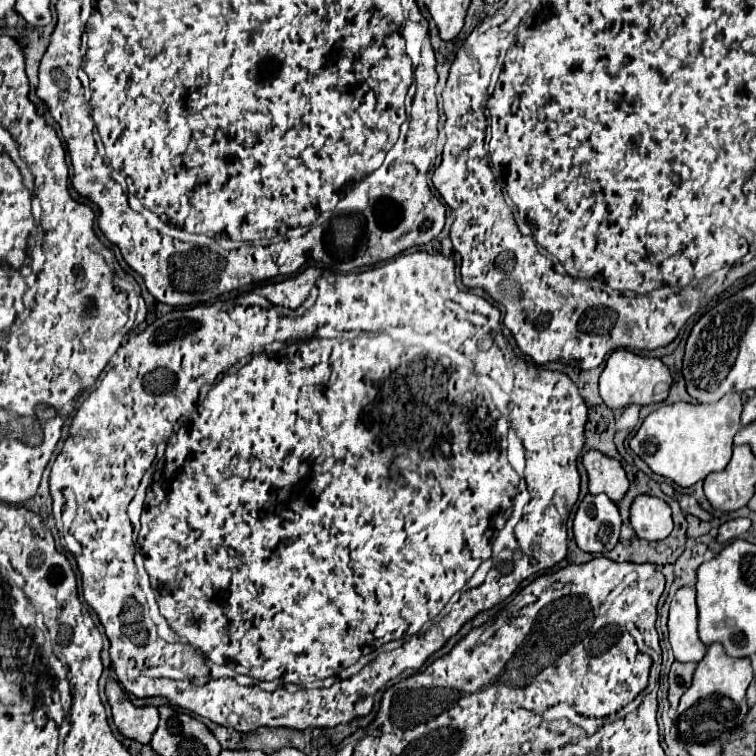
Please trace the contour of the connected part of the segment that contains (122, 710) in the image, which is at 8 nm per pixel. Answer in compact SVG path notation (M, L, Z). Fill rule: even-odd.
M106 682L106 696L112 706L112 718L122 736L140 744L150 744L150 736L158 728L158 710L154 706L136 708L118 682Z

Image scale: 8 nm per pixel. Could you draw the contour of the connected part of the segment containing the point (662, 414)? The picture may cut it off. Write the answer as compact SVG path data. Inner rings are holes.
M726 394L716 404L664 404L642 422L638 432L630 438L630 448L654 474L688 488L704 480L708 474L726 468L734 448L732 438L740 430L740 412L740 394Z

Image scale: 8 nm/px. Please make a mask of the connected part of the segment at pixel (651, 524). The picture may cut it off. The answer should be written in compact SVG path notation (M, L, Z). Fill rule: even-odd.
M638 496L630 508L630 524L638 538L648 542L664 540L672 532L670 506L654 496Z

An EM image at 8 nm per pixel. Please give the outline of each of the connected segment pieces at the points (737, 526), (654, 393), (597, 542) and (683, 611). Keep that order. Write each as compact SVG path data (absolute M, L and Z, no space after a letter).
M734 518L734 520L728 520L728 522L724 522L724 524L720 526L716 540L722 542L722 544L726 544L726 542L730 542L730 540L742 536L748 528L750 528L750 520L748 520L748 518Z
M616 350L608 358L606 368L600 374L600 396L602 396L604 404L612 410L622 410L630 404L646 406L646 404L664 402L668 398L670 384L672 384L672 376L670 376L668 368L662 364L662 360L638 356L630 350Z
M588 494L574 518L574 540L588 554L608 554L620 536L622 518L606 494Z
M684 586L676 592L674 602L670 602L668 632L670 646L678 662L700 662L706 654L706 646L698 638L698 608L696 608L696 590Z

